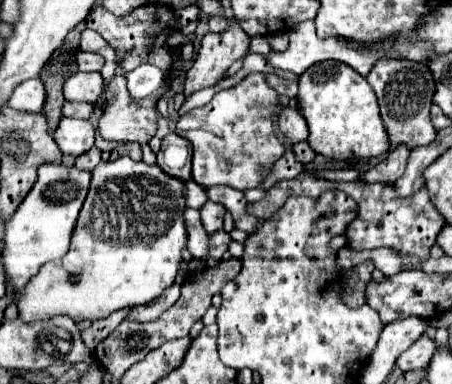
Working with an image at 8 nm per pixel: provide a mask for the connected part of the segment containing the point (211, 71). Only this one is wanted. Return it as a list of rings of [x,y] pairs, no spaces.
[[[226,18],[226,22],[228,28],[224,32],[208,32],[202,36],[200,48],[194,56],[194,64],[186,72],[184,96],[218,84],[232,62],[248,52],[250,36],[242,30],[236,18]]]

